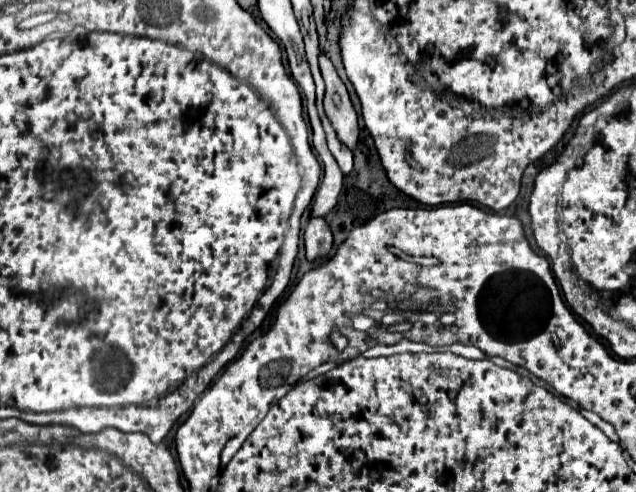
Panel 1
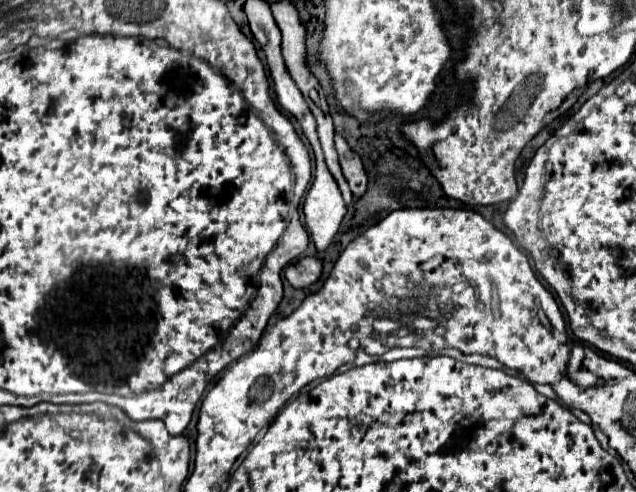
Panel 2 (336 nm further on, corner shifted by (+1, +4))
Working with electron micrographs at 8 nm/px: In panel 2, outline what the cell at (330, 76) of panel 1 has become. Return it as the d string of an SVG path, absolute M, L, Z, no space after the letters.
M336 133L336 151L338 151L338 155L340 155L342 173L344 173L346 181L348 181L354 197L362 197L364 191L366 191L366 183L368 183L364 165L362 165L362 159L358 157L358 153L354 153L354 151L348 147L346 139L344 139L340 133Z

